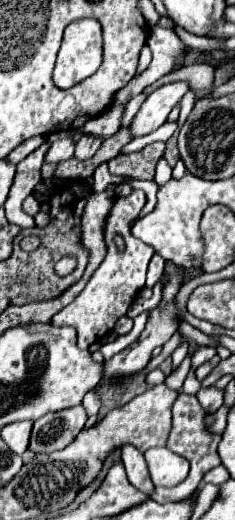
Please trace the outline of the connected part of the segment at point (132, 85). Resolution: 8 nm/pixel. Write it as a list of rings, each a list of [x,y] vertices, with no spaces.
[[[161,26],[151,28],[151,38],[147,44],[153,52],[153,60],[151,60],[149,68],[141,76],[133,78],[115,96],[115,102],[125,102],[129,98],[129,94],[135,94],[135,96],[141,94],[147,86],[157,82],[161,76],[173,72],[175,66],[179,64],[179,60],[187,54],[188,49],[171,28],[161,28]]]

